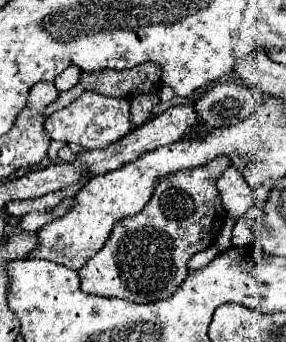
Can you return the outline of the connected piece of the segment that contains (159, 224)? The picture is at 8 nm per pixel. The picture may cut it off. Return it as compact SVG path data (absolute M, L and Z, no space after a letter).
M221 155L201 167L159 177L145 211L121 219L121 223L113 227L105 247L81 267L81 291L131 303L155 303L173 295L185 281L187 261L215 243L227 219L215 181L229 165L231 161Z

